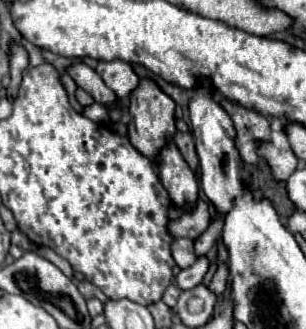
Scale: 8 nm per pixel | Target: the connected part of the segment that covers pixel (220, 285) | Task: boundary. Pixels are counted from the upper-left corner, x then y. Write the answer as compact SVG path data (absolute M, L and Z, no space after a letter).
M222 263L222 265L218 267L212 283L210 283L210 289L212 289L216 295L222 295L222 293L226 291L226 287L228 287L228 275L230 275L230 273L228 273L228 263Z

